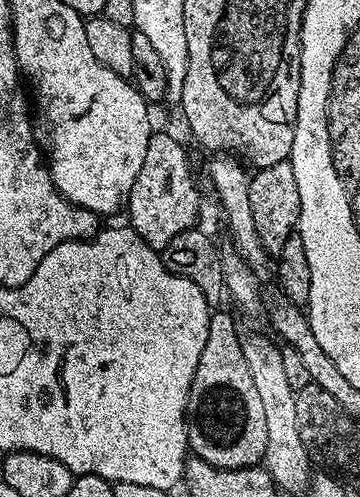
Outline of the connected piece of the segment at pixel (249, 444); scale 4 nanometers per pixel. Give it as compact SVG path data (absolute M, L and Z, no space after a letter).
M229 311L210 312L207 343L203 343L203 355L199 355L199 367L195 367L195 379L191 379L185 412L192 456L201 457L222 471L260 466L267 448L267 431L271 427L270 410L263 407L262 397L258 394L251 369L243 355L242 336L242 330L237 330Z

